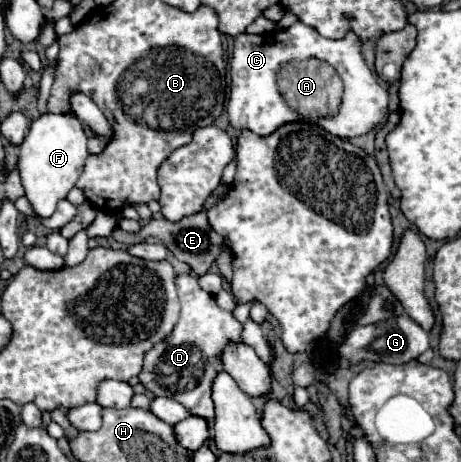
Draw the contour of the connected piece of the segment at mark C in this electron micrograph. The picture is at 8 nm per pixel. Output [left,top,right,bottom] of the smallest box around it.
[226,21,388,139]

